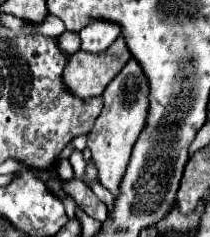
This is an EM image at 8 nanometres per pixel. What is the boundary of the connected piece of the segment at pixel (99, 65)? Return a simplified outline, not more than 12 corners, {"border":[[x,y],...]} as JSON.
{"border":[[123,37],[101,53],[79,49],[63,85],[79,99],[97,97],[131,53]]}

